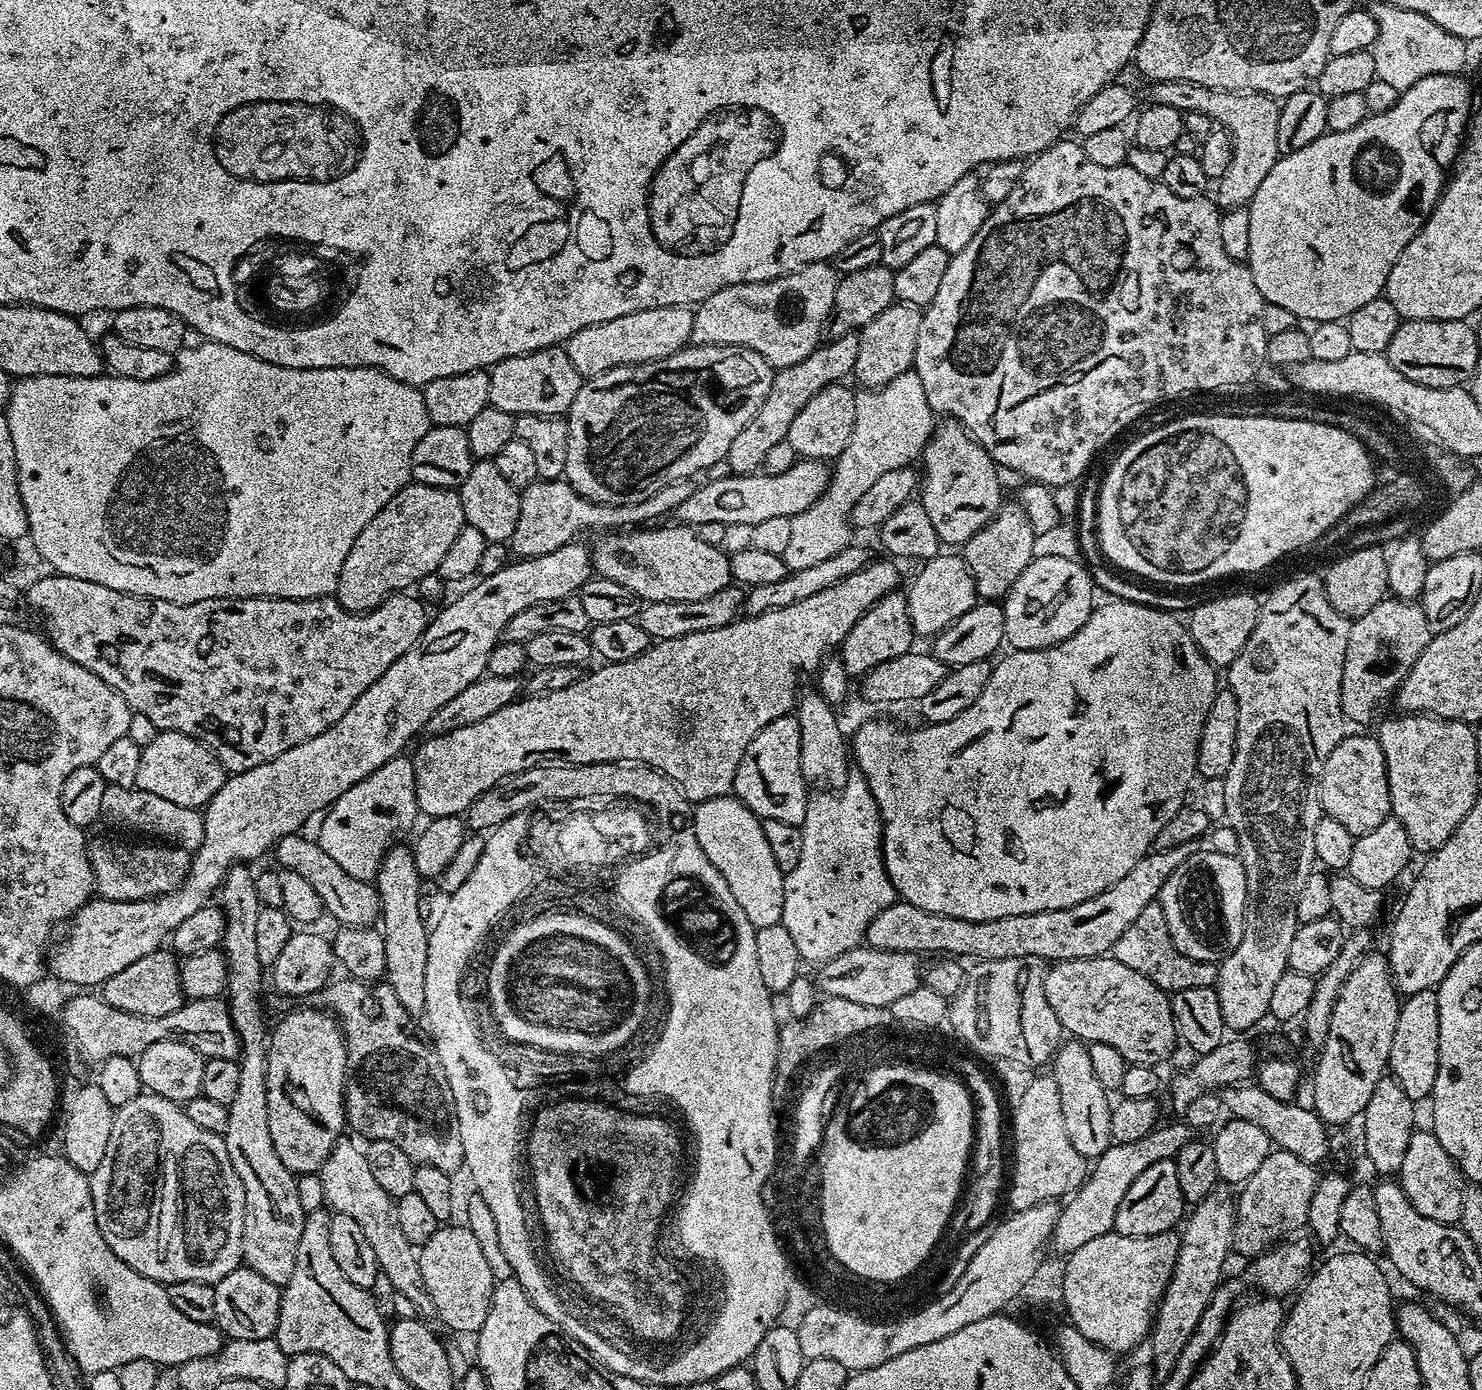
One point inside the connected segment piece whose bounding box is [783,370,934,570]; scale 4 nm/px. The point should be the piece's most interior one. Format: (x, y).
(892, 422)

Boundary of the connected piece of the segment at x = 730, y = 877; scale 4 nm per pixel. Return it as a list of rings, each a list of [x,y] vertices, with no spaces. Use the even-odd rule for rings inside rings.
[[[735,795],[719,796],[699,801],[691,813],[690,830],[698,838],[698,846],[706,850],[706,858],[726,878],[734,902],[742,906],[748,922],[757,929],[762,926],[774,926],[782,918],[784,901],[784,878],[786,873],[774,862],[774,854],[762,834],[762,821],[749,808],[737,800]],[[696,808],[696,813],[695,812]]]

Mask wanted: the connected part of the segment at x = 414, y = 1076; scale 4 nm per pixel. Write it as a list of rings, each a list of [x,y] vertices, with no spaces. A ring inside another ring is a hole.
[[[343,978],[344,980],[333,979],[324,985],[318,993],[319,1003],[331,1015],[335,1016],[340,1022],[340,1028],[344,1031],[344,1042],[348,1045],[348,1083],[344,1086],[344,1110],[346,1113],[347,1123],[356,1132],[361,1132],[369,1141],[385,1139],[394,1143],[412,1159],[414,1165],[419,1166],[438,1166],[438,1170],[449,1174],[456,1174],[456,1171],[465,1167],[466,1161],[464,1151],[462,1150],[462,1134],[460,1133],[460,1122],[456,1108],[452,1104],[452,1091],[450,1090],[450,1081],[446,1078],[446,1070],[442,1070],[442,1062],[436,1056],[435,1047],[427,1039],[419,1040],[416,1037],[416,1028],[414,1017],[408,1012],[406,1006],[402,1006],[402,1002],[398,1000],[398,994],[394,994],[394,990],[387,982],[369,982],[367,980],[354,980],[351,978]]]

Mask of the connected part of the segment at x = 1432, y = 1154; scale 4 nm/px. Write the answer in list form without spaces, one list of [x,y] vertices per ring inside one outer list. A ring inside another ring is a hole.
[[[1416,1130],[1409,1137],[1406,1150],[1402,1154],[1398,1183],[1406,1194],[1410,1206],[1414,1206],[1418,1214],[1426,1214],[1426,1218],[1434,1218],[1434,1222],[1460,1224],[1465,1193],[1465,1189],[1460,1188],[1460,1184],[1462,1185],[1460,1169],[1456,1167],[1450,1154],[1442,1150],[1438,1138],[1432,1135],[1431,1131]]]

